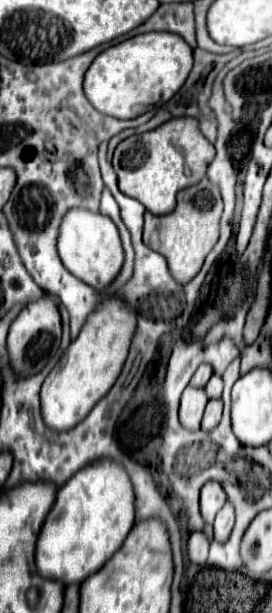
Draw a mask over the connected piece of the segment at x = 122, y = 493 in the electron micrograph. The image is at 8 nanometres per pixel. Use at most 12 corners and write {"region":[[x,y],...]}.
{"region":[[97,460],[59,488],[41,576],[95,574],[135,522],[127,470]]}

